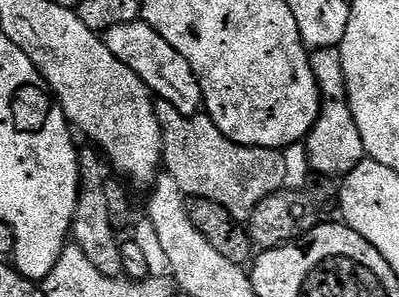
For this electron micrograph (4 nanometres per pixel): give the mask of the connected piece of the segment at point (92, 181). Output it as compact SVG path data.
M90 149L79 150L79 199L71 221L70 237L74 245L79 246L85 256L89 256L89 261L93 263L93 268L97 268L97 272L105 272L105 276L118 278L123 274L119 255L120 239L109 220L109 204L105 204L105 184L109 180L109 166L98 149Z

